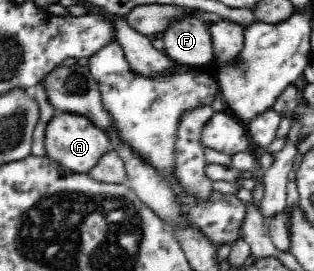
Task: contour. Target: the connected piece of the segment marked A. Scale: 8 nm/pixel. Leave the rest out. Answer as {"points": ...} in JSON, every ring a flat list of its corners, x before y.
{"points":[[64,113,60,118,53,117,45,131,46,157,59,162,64,168,80,174,88,174,104,154,112,151,112,143,105,131,100,130,85,116]]}

